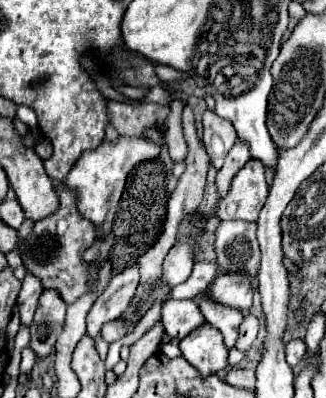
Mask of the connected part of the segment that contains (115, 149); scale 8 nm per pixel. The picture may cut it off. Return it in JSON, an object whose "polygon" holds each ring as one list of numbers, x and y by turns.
{"polygon":[[142,135,138,137,120,137,118,143,108,143,104,141,98,149,86,151,80,155,80,159,72,165,68,175,62,181,64,189,70,189,76,195,76,209,78,213,92,221,98,228,96,240,103,239,109,235,112,229,112,219,118,209,118,201,122,197,122,189,126,183,128,173,132,171,134,165,142,161,156,159,160,155,160,147,146,141]]}

